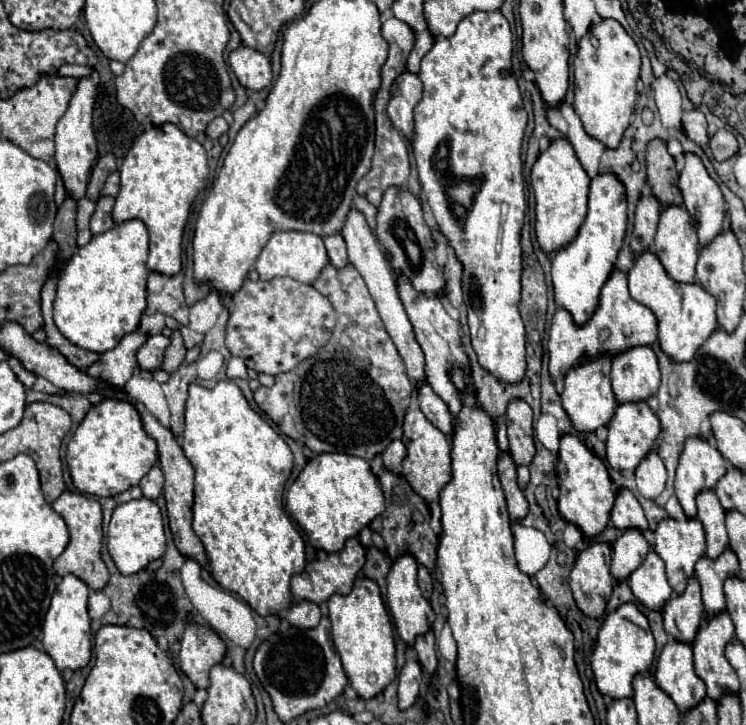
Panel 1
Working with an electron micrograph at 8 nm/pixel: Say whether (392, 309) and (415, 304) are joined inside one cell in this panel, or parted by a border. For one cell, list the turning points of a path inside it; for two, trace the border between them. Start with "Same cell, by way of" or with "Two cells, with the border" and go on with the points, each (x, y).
Two cells, with the border (396, 274), (397, 295), (404, 305), (409, 323), (412, 323), (413, 335), (416, 342), (420, 345), (421, 353), (425, 358), (426, 381)

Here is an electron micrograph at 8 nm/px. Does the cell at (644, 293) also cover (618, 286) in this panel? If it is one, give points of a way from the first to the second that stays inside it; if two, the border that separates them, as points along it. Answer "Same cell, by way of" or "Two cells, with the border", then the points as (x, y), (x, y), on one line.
Two cells, with the border (627, 274), (630, 296), (636, 302), (640, 302), (640, 304), (650, 308), (654, 316), (656, 316), (658, 321), (657, 341)

